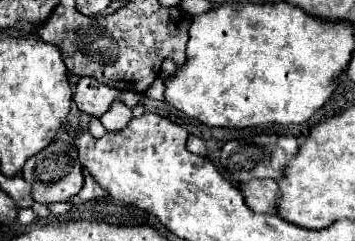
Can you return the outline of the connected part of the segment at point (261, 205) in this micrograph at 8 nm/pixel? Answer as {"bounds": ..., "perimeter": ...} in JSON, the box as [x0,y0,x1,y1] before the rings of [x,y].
{"bounds":[238,179,278,215],"perimeter":[[[250,179],[238,183],[238,189],[242,191],[244,201],[252,211],[276,215],[274,199],[278,199],[278,183],[274,179]]]}

